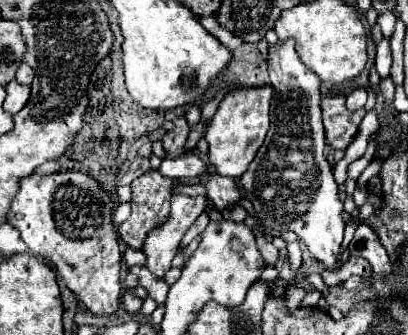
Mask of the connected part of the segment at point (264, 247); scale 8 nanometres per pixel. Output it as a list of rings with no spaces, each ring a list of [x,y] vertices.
[[[259,232],[259,236],[257,236],[257,248],[259,248],[259,252],[261,252],[261,256],[265,258],[265,262],[267,264],[275,264],[277,262],[277,258],[279,258],[279,250],[273,246],[273,244],[269,244],[265,238],[263,238],[263,234]]]

